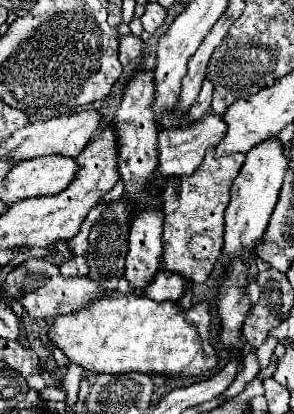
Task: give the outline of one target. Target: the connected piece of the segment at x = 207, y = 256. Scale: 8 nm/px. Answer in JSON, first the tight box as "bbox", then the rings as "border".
{"bbox":[163,148,245,284],"border":[[[213,148],[205,154],[205,160],[191,176],[181,176],[179,184],[169,180],[163,192],[163,270],[179,274],[191,282],[203,284],[215,262],[221,256],[223,246],[223,212],[229,202],[229,190],[237,178],[245,154],[221,156],[215,160]]]}

